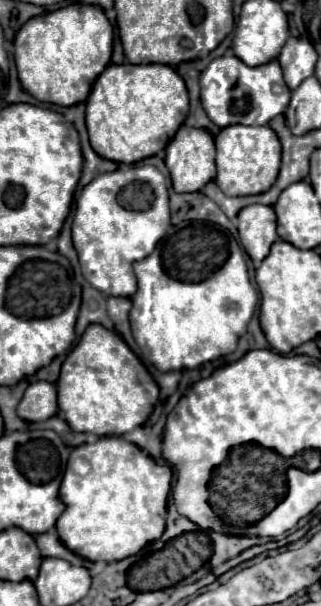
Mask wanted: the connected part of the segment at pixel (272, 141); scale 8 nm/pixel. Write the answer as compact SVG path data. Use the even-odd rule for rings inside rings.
M231 125L217 133L217 177L215 183L219 189L229 195L259 195L265 193L277 179L281 167L281 143L277 133L271 127L247 127Z

